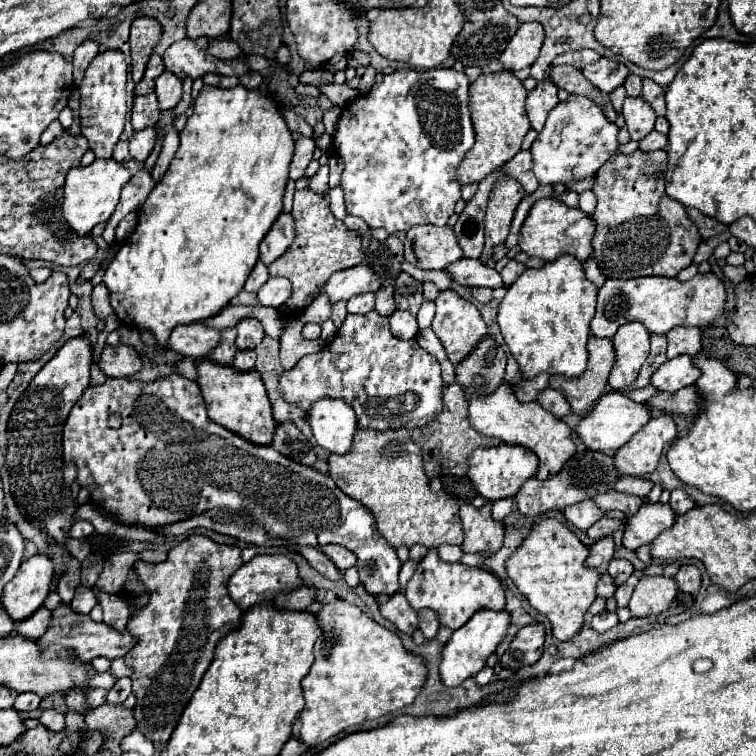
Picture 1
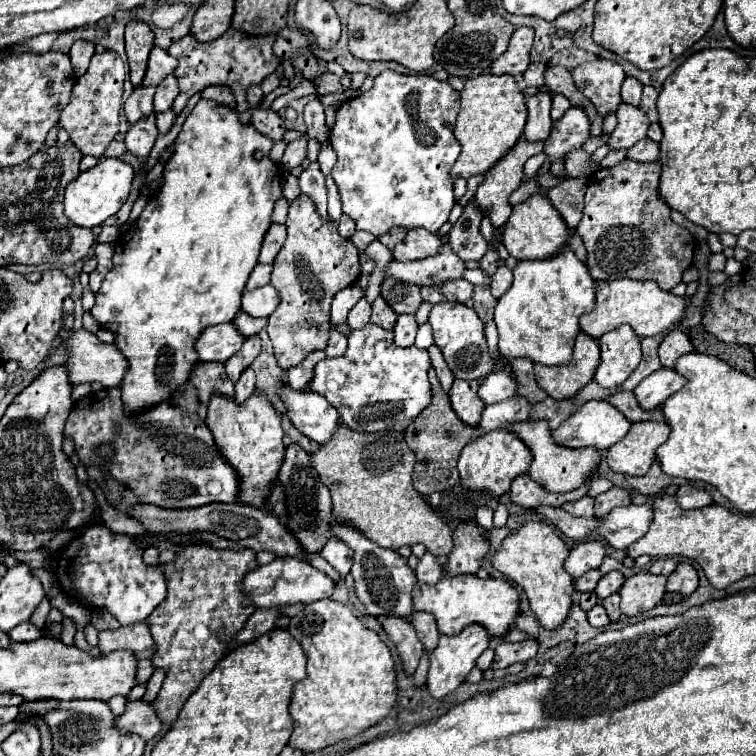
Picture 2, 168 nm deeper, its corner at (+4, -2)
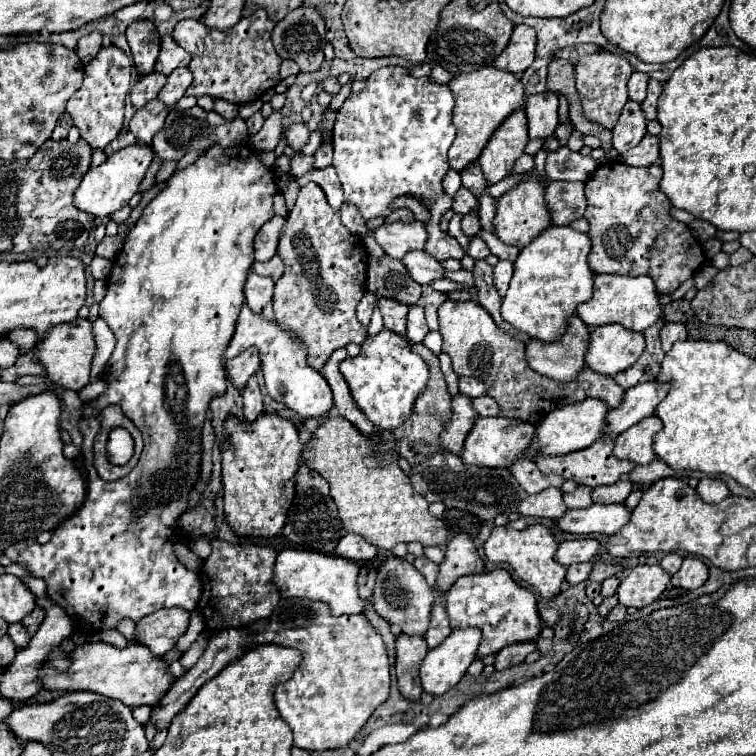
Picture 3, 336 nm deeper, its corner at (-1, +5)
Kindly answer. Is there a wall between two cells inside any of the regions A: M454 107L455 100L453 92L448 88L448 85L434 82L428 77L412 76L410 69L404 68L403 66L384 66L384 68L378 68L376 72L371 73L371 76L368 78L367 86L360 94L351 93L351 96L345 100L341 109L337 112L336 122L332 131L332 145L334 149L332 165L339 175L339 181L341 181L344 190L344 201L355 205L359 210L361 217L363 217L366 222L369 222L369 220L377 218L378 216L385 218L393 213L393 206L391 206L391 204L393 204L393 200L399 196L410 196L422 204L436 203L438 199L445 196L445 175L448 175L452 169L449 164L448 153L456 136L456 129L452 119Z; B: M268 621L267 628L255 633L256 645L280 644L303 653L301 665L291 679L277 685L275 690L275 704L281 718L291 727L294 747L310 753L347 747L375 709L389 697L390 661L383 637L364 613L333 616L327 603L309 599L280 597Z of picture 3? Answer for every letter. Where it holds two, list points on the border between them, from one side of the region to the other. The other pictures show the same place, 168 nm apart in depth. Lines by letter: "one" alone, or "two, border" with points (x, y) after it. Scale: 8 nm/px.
A: one
B: one

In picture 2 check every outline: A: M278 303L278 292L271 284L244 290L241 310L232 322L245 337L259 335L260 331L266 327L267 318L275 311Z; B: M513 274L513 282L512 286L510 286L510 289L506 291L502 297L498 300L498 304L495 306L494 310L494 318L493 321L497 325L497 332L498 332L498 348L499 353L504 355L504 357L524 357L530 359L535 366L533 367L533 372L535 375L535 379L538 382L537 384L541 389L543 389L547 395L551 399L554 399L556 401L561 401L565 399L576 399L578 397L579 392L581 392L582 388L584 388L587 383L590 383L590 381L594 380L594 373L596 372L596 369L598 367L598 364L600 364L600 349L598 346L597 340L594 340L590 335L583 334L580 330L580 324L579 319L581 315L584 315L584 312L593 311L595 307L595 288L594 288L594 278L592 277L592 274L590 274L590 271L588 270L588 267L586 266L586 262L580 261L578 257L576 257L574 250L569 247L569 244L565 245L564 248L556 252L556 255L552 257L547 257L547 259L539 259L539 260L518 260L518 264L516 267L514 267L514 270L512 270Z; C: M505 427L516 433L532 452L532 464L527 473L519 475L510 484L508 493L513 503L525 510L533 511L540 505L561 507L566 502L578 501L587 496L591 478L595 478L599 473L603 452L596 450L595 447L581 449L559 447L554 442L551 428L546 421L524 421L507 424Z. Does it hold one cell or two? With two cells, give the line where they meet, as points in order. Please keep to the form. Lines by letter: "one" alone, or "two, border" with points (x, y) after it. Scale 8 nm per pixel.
A: two, border (241, 310), (255, 317), (266, 318)
B: two, border (581, 332), (575, 337), (570, 361), (562, 365), (535, 365)
C: two, border (527, 473), (545, 490), (551, 492), (573, 490), (586, 480), (589, 481)

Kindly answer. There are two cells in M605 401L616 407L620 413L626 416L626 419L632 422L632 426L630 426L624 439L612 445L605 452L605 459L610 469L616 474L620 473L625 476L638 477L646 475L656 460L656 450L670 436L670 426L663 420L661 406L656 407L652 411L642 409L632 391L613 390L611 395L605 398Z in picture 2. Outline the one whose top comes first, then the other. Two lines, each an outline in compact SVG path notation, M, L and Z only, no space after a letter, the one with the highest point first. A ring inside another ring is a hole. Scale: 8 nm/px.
M613 390L611 395L605 398L607 403L616 407L620 413L626 416L632 423L639 421L663 420L663 412L661 406L656 407L652 411L646 411L640 407L638 400L632 391Z
M665 420L632 423L628 434L605 452L605 459L614 473L644 476L656 460L656 450L670 436Z

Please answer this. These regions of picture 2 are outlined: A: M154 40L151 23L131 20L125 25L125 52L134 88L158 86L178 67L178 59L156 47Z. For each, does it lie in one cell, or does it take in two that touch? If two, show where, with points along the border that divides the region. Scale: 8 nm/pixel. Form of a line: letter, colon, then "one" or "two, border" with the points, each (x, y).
A: two, border (155, 46), (149, 52), (141, 84)

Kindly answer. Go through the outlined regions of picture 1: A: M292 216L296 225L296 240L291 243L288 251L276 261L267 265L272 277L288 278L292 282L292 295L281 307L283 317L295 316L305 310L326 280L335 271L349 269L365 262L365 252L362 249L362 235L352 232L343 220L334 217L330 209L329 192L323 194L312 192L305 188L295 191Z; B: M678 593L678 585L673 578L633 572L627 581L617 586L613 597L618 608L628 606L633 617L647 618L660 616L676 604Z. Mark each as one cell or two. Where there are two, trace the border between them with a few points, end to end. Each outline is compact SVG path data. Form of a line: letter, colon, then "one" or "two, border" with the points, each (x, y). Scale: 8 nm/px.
A: one
B: two, border (643, 575), (635, 585), (627, 603), (628, 605)

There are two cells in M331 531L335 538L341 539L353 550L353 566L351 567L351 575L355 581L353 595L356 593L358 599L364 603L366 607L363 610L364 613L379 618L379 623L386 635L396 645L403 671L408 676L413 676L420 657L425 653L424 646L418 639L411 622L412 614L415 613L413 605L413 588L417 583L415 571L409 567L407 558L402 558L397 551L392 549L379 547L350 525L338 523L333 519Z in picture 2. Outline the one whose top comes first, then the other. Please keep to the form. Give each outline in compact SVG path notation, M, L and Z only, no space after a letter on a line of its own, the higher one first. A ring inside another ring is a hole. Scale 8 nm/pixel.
M334 519L331 531L335 538L344 541L353 550L353 566L351 575L355 581L353 595L356 593L358 599L366 607L364 613L371 617L398 617L411 620L415 613L413 605L413 588L417 583L415 571L408 565L407 558L402 558L397 551L379 547L374 541L367 539L363 533L354 527L336 522Z
M382 617L379 618L379 623L390 641L396 645L398 657L402 661L403 671L408 676L413 676L425 650L422 642L417 637L411 620L398 617Z

